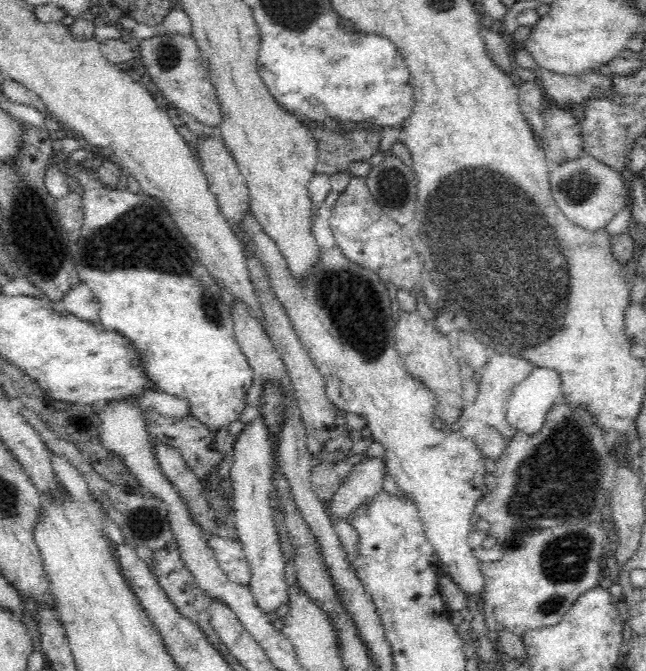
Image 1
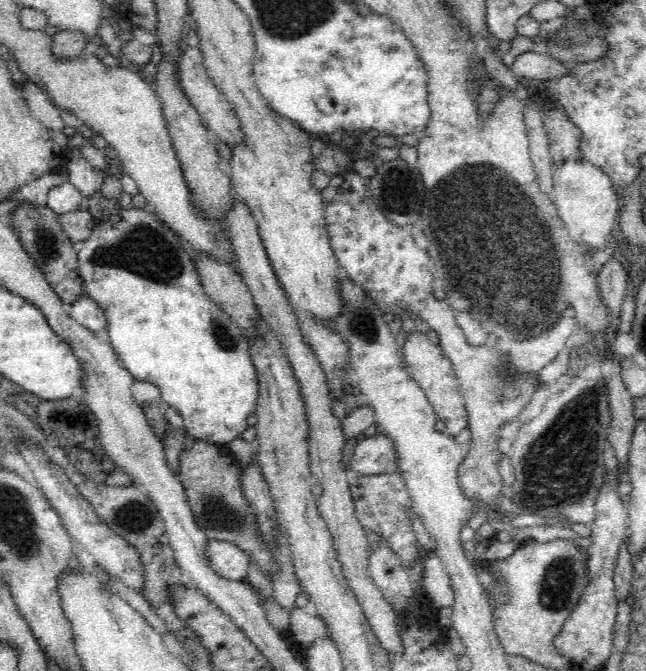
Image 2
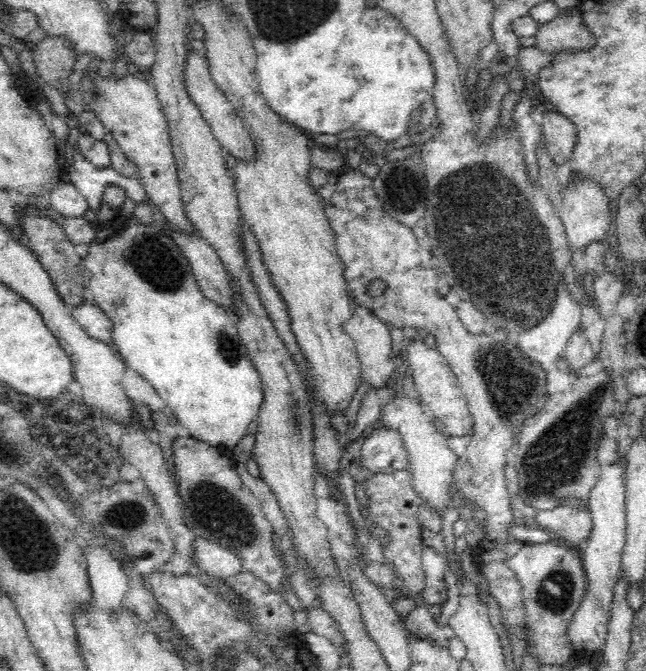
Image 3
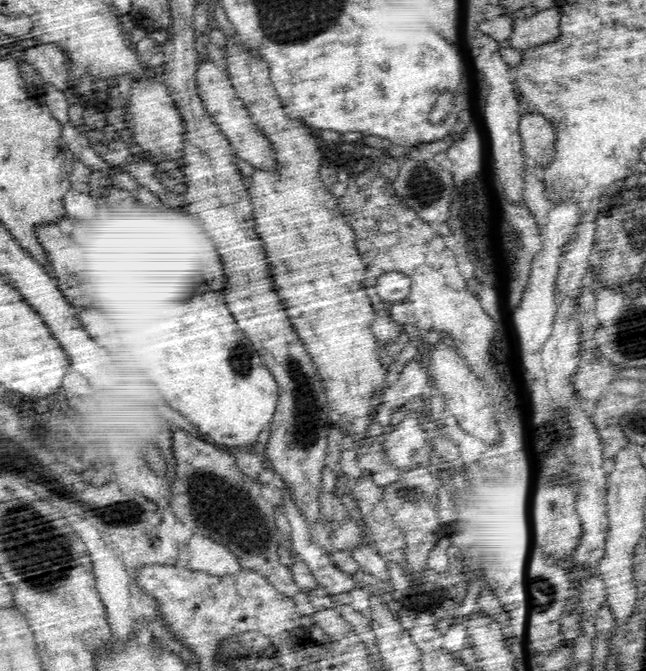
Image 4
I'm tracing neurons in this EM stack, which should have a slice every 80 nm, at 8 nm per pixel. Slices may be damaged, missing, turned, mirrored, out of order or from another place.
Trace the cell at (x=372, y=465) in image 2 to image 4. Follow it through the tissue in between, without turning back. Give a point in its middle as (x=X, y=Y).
(x=406, y=447)

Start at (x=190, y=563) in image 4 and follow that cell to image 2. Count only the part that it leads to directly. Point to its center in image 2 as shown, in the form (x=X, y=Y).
(x=225, y=558)

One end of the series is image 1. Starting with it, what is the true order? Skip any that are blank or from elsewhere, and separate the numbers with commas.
1, 2, 3, 4

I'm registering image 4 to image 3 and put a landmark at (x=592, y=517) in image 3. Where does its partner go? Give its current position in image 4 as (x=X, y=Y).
(x=576, y=518)

